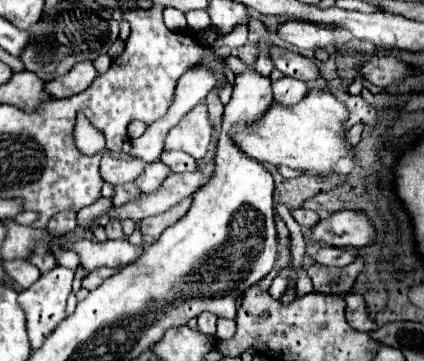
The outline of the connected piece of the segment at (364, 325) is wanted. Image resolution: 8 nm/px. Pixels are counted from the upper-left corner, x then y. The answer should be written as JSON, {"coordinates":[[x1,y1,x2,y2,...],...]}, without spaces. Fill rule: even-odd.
{"coordinates":[[348,292,348,294,344,294,344,300,346,300,346,320,354,330,374,332,378,328,376,322,370,318,366,302,364,302,364,298,360,294]]}

